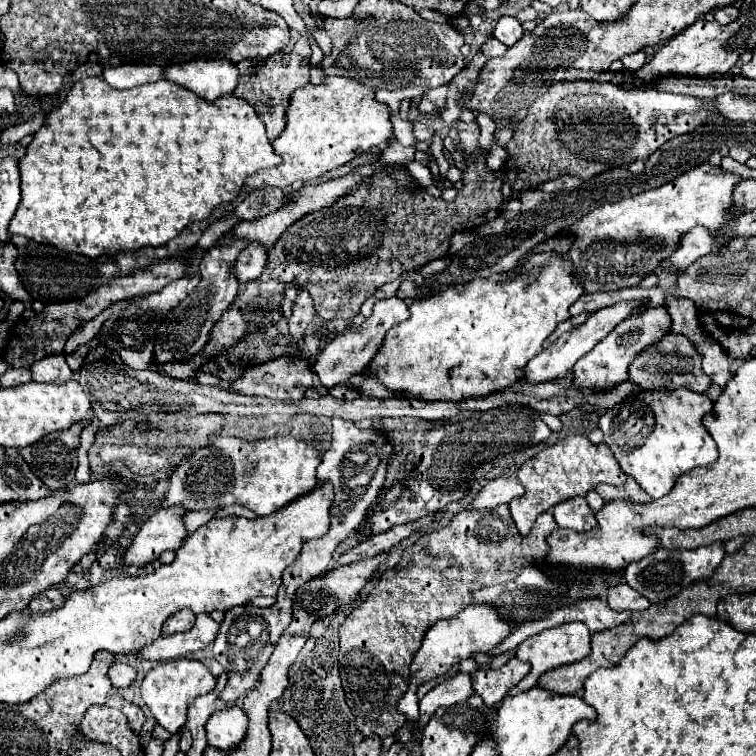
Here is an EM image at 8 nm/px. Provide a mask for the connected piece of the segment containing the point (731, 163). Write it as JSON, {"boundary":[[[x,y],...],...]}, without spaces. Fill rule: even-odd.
{"boundary":[[[726,156],[722,158],[722,170],[724,172],[736,172],[736,174],[742,174],[742,172],[750,172],[750,168],[746,166],[746,164],[740,164],[740,162],[736,162],[736,160],[732,160],[730,156]]]}

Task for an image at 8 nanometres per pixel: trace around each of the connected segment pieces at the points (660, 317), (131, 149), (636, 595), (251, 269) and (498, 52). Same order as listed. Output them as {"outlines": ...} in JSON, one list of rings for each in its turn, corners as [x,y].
{"outlines":[[[[648,306],[642,314],[626,318],[620,326],[616,326],[604,340],[600,340],[588,354],[584,354],[576,362],[574,366],[576,388],[604,390],[604,388],[612,388],[624,382],[628,378],[628,366],[632,364],[632,360],[648,346],[662,342],[662,338],[670,334],[670,326],[672,326],[672,318],[666,306]]],[[[90,80],[92,84],[76,82],[70,92],[66,94],[64,102],[46,114],[44,126],[34,132],[34,140],[28,144],[24,158],[20,160],[20,178],[22,178],[22,200],[20,206],[10,222],[10,234],[22,234],[26,238],[32,238],[42,244],[58,246],[60,250],[70,250],[76,254],[84,254],[90,258],[98,258],[102,254],[116,254],[118,250],[138,250],[142,246],[164,246],[168,240],[176,238],[182,228],[186,228],[190,222],[200,222],[210,216],[212,208],[222,202],[232,202],[244,180],[252,176],[260,168],[274,168],[282,162],[282,158],[274,152],[264,124],[258,118],[256,110],[236,96],[222,96],[216,102],[206,102],[204,98],[196,96],[194,92],[186,90],[184,86],[178,86],[170,80],[160,80],[154,84],[142,84],[128,92],[116,90],[108,86],[104,80]]],[[[626,582],[610,586],[608,604],[610,604],[612,610],[630,610],[630,612],[638,612],[638,610],[648,610],[650,608],[650,602],[640,592],[630,588]]],[[[250,242],[246,246],[246,250],[242,250],[242,254],[238,256],[236,274],[238,274],[240,282],[254,280],[262,274],[262,270],[266,270],[266,264],[268,264],[266,246],[262,246],[262,242]]],[[[490,38],[490,40],[486,40],[484,44],[482,44],[482,48],[480,48],[488,58],[494,58],[494,56],[502,56],[506,50],[508,50],[508,46],[504,46],[500,40],[496,40],[496,38]]]]}

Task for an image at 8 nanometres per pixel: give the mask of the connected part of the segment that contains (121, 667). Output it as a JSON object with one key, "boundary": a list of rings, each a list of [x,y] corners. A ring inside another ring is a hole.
{"boundary":[[[114,662],[114,666],[110,668],[108,676],[110,676],[110,680],[112,680],[112,684],[116,688],[128,688],[128,686],[132,686],[136,682],[138,674],[136,674],[136,670],[130,664]]]}

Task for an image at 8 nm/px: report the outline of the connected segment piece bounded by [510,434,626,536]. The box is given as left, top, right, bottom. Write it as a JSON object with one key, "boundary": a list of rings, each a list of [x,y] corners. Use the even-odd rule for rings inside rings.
{"boundary":[[[570,434],[552,446],[540,450],[534,458],[524,462],[518,470],[518,480],[524,486],[524,494],[510,502],[510,514],[522,536],[530,532],[540,512],[550,512],[550,508],[570,496],[586,496],[596,484],[610,482],[620,486],[626,482],[626,474],[618,468],[612,450],[606,444],[592,444],[584,434]]]}

